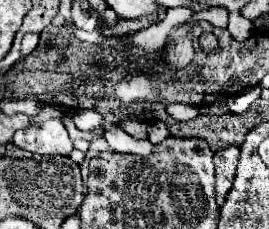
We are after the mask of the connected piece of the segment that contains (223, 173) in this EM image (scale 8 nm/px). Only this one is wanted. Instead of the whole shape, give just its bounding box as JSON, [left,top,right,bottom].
[215,146,239,206]

